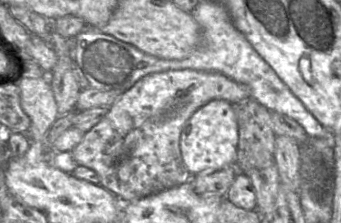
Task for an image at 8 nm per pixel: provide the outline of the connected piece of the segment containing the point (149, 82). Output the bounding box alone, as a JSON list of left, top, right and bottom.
[71,69,251,204]

